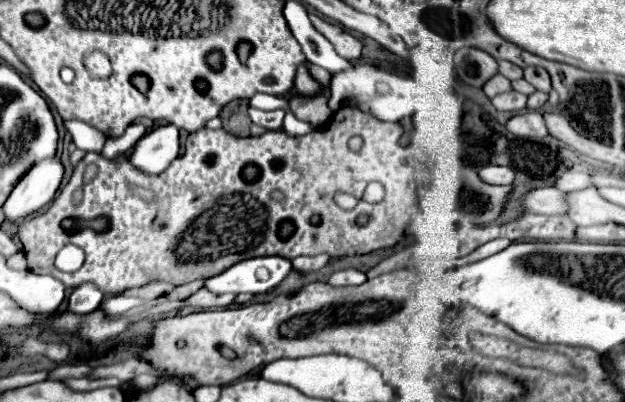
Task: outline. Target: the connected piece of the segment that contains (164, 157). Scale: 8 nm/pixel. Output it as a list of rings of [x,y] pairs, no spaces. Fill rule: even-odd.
[[[162,125],[140,137],[140,141],[136,141],[128,161],[134,165],[134,169],[146,175],[160,175],[170,167],[178,153],[178,127]]]

